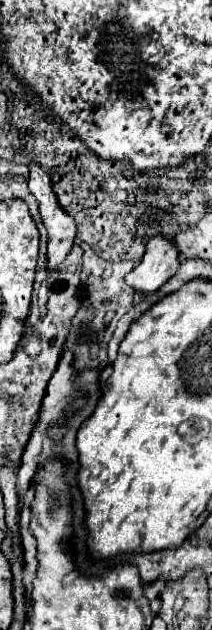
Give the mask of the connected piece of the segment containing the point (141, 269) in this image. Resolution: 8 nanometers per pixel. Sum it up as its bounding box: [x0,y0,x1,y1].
[126,239,178,297]

